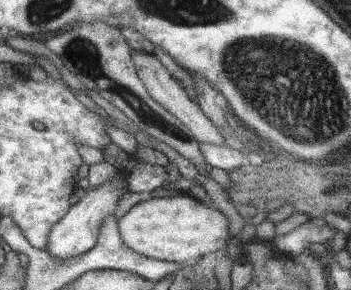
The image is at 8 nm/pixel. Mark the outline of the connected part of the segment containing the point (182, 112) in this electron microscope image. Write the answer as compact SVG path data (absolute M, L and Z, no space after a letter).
M131 50L131 58L139 78L145 85L147 92L152 96L152 99L163 105L174 118L178 118L182 124L186 125L191 130L192 136L196 141L208 143L208 145L218 145L218 147L226 146L224 136L222 136L219 128L202 112L202 108L194 100L191 91L168 72L168 69L156 58L154 53Z

